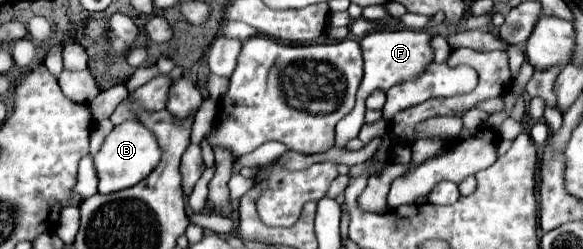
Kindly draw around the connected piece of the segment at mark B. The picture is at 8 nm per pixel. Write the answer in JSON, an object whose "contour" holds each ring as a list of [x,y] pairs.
{"contour":[[[129,119],[127,123],[117,125],[107,135],[103,147],[93,159],[95,159],[97,177],[99,177],[99,193],[113,193],[113,191],[121,191],[143,181],[159,165],[161,151],[151,129],[143,127],[139,119]]]}

